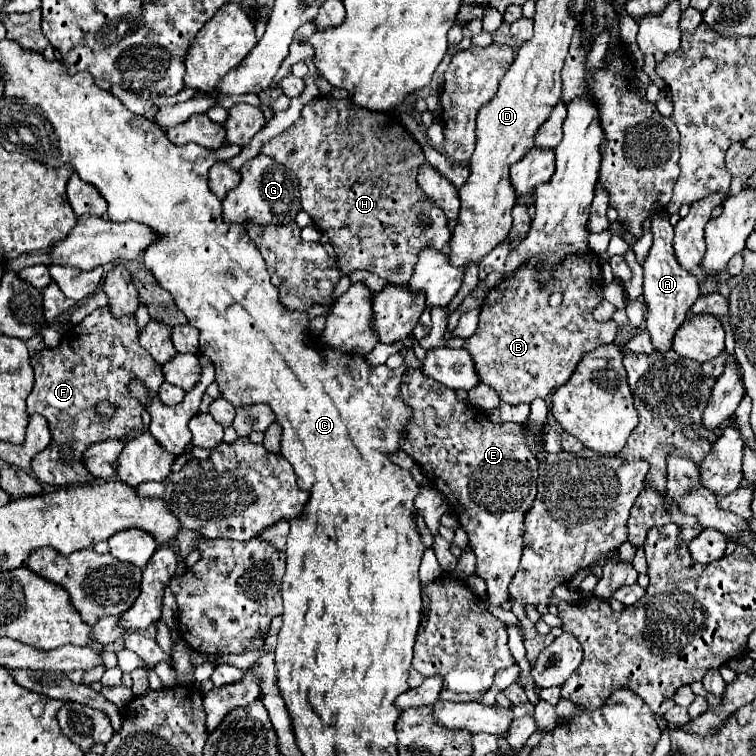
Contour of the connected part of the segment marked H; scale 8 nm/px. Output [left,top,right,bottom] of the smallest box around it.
[260,97,450,283]

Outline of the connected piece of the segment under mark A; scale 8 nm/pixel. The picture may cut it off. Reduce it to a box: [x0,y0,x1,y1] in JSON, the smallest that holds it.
[642,215,700,353]

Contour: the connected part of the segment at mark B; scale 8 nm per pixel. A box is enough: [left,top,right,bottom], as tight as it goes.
[466,253,616,405]

